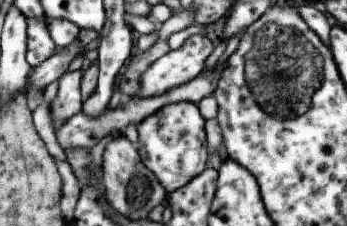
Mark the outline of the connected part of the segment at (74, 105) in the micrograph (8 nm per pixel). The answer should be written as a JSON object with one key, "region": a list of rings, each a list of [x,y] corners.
{"region":[[[83,70],[66,71],[57,81],[57,94],[50,102],[49,112],[53,119],[67,121],[81,111],[80,80]]]}

